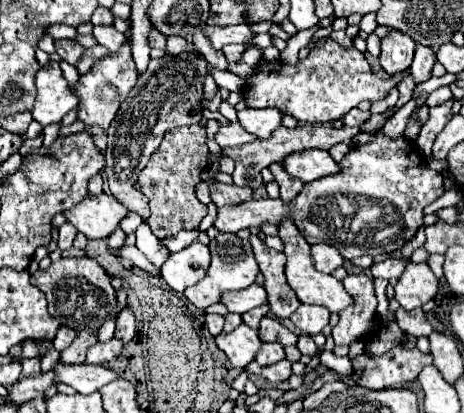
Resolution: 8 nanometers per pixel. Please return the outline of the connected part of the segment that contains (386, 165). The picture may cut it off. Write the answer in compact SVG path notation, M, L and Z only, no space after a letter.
M376 134L370 142L354 146L340 162L340 172L304 184L294 202L252 200L230 204L218 210L214 228L220 232L238 232L264 222L280 224L282 216L292 216L308 244L330 244L342 258L352 260L364 254L382 256L400 250L422 226L422 210L444 194L442 174L428 168L416 144L408 138L388 138Z

